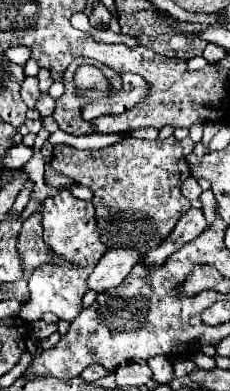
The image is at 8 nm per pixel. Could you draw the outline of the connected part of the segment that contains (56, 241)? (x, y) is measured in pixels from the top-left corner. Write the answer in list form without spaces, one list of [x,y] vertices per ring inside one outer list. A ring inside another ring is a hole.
[[[61,189],[53,197],[47,197],[43,203],[43,241],[47,243],[49,251],[53,255],[61,255],[63,265],[53,267],[51,263],[45,263],[33,271],[33,275],[27,279],[31,299],[27,305],[21,307],[21,319],[25,321],[37,321],[41,319],[43,311],[55,313],[63,321],[73,321],[79,311],[83,309],[83,295],[87,293],[87,279],[97,265],[97,261],[105,255],[107,247],[99,239],[97,219],[95,219],[95,207],[93,203],[81,201],[73,197],[67,189]]]

